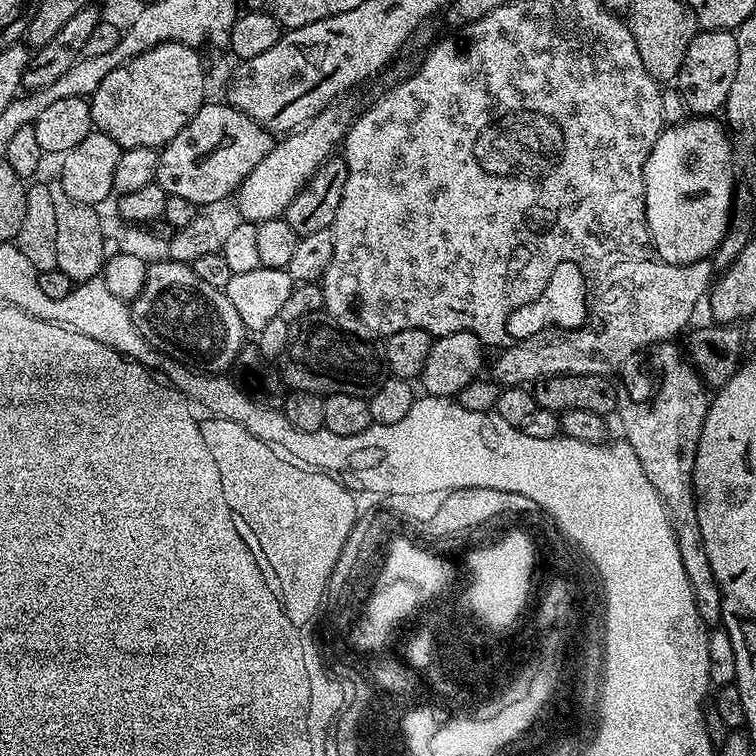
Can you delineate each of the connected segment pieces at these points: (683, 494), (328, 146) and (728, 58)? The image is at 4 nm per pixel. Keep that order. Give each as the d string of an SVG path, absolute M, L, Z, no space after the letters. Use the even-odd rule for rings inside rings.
M678 343L652 344L644 351L626 358L618 371L618 417L620 416L620 424L624 427L623 439L634 450L634 454L638 454L638 462L642 462L646 478L650 478L650 486L658 490L658 498L662 498L666 506L668 521L678 542L678 554L682 554L682 566L686 566L686 578L690 582L690 590L694 590L694 606L698 606L698 614L705 625L716 626L721 623L722 594L718 590L714 570L710 570L710 558L706 558L706 546L702 542L702 530L698 526L696 513L696 491L692 488L698 438L706 422L710 392L701 380L699 371L682 351L681 345L679 348L676 344Z
M340 102L333 103L299 130L293 130L283 137L281 142L273 143L270 154L250 170L235 193L239 219L244 222L263 222L283 217L292 199L302 190L302 186L317 172L324 161L341 147L344 135L348 133L350 115Z
M697 31L694 42L690 42L690 50L686 50L686 58L682 61L678 77L678 91L689 113L707 117L719 113L730 94L734 74L738 74L738 42L735 31Z

